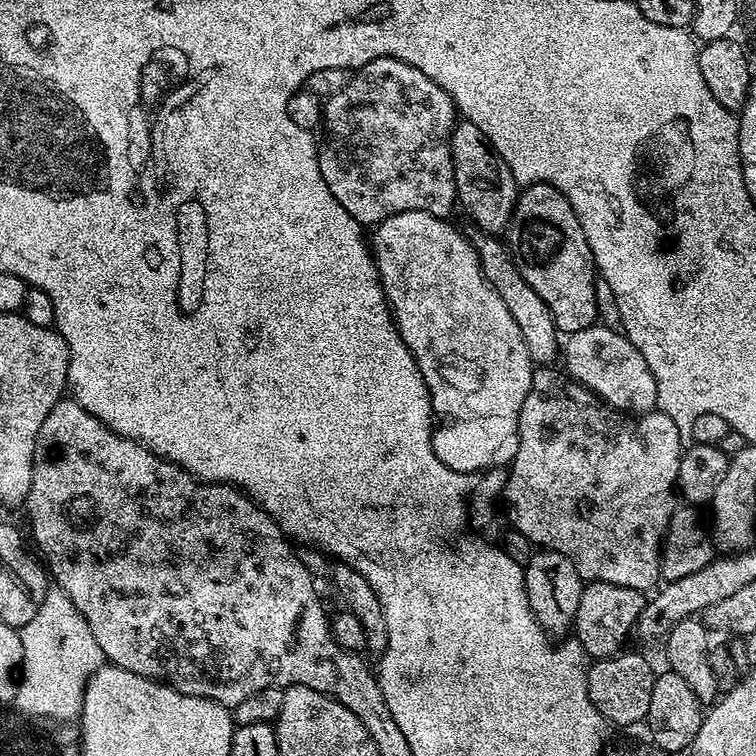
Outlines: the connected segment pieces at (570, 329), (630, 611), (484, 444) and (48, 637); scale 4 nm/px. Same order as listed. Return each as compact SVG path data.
M530 184L517 195L516 205L512 211L512 222L506 229L506 244L516 264L523 271L526 282L530 282L530 286L538 293L538 298L546 302L561 333L571 334L578 330L586 330L597 323L596 263L592 257L588 239L580 228L580 219L574 214L570 202L566 202L566 198L557 188L549 184Z
M601 580L585 583L582 598L578 598L578 610L574 625L574 638L584 647L588 658L615 656L625 647L624 639L635 629L636 620L646 601L645 593L633 588L616 588Z
M422 210L394 214L371 229L370 247L372 257L376 260L376 269L380 275L380 285L385 298L388 299L388 307L392 310L392 321L396 324L402 342L406 342L406 346L426 382L428 392L432 396L434 454L446 466L450 466L450 470L483 474L487 468L502 468L511 465L513 458L518 454L518 422L520 421L522 402L526 402L526 394L530 390L534 365L530 354L526 354L526 342L522 342L522 333L518 330L518 322L514 322L514 314L510 314L510 310L506 310L506 306L502 302L502 298L498 298L494 286L490 286L490 282L486 282L471 239L467 235L463 236L454 225L448 223L452 222L443 216L435 216Z
M52 586L34 618L19 629L19 634L24 658L22 675L16 685L15 711L28 718L52 717L71 721L80 711L84 688L101 659L100 647L94 642L94 634L90 634L90 626L86 626L86 618L78 614L74 602L70 602L62 589Z

